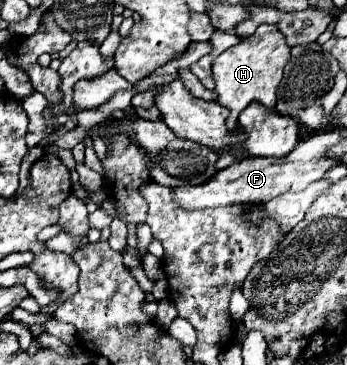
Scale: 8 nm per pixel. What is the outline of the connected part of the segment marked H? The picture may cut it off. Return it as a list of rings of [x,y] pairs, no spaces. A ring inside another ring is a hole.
[[[258,26],[256,32],[248,38],[242,38],[236,46],[228,48],[222,52],[214,64],[212,64],[212,74],[218,92],[218,102],[230,110],[228,118],[228,128],[234,130],[238,122],[238,114],[254,100],[264,104],[266,108],[274,108],[276,104],[276,90],[282,80],[284,66],[290,60],[290,46],[284,40],[284,34],[278,30],[278,26]]]

